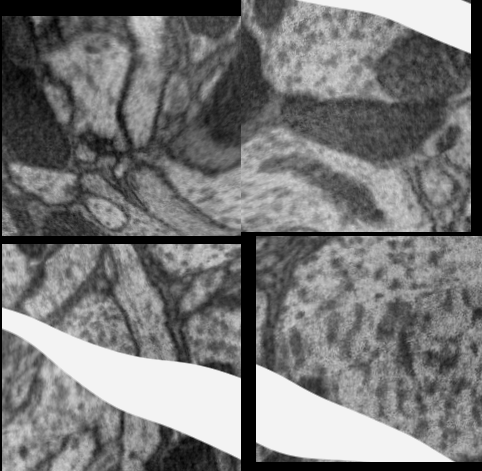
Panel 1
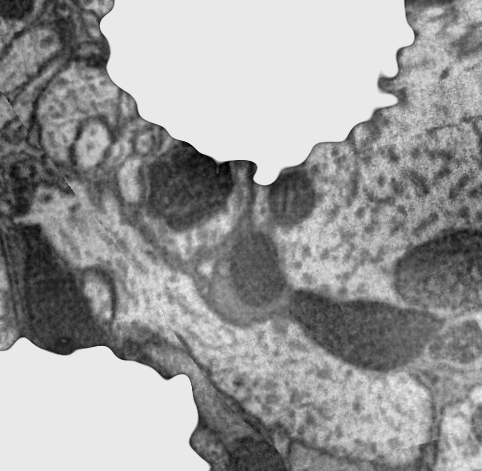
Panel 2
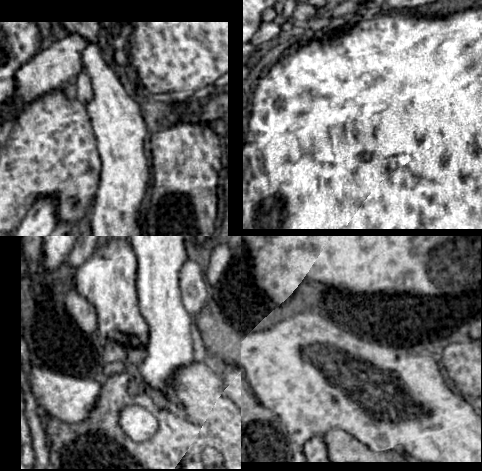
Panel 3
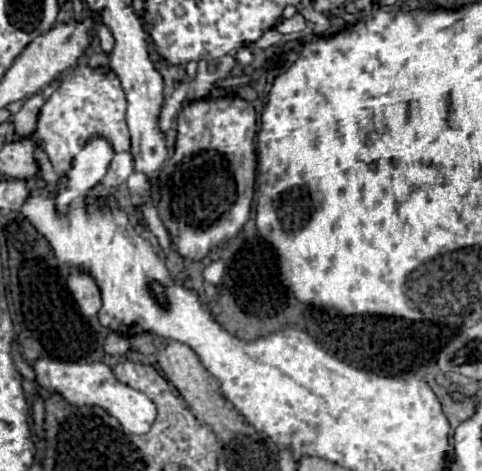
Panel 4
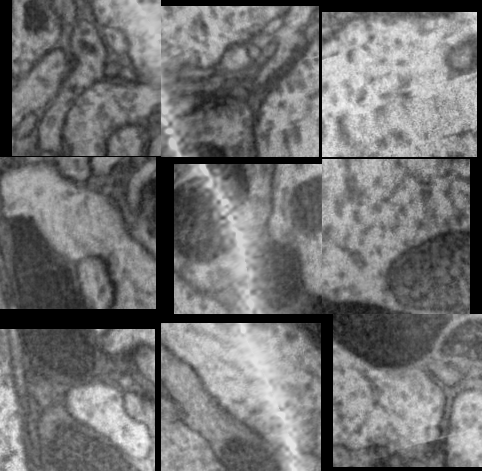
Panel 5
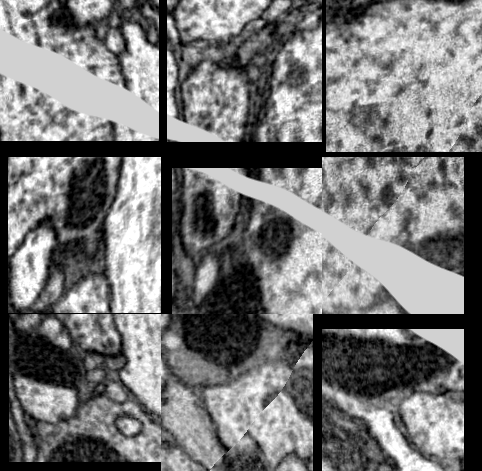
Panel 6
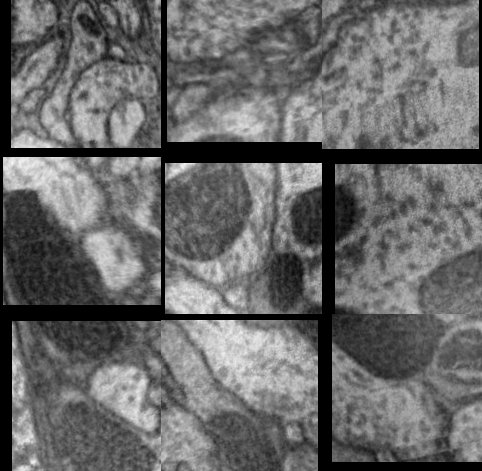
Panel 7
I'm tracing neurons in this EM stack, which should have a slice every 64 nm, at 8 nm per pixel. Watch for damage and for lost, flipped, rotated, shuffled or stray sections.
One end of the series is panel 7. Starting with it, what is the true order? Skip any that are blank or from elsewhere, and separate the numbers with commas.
7, 5, 2, 4, 1, 3, 6

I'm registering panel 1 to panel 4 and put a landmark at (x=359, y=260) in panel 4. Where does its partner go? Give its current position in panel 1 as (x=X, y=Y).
(x=330, y=50)

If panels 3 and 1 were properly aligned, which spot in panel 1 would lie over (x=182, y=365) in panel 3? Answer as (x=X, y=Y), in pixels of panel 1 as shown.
(x=141, y=176)

